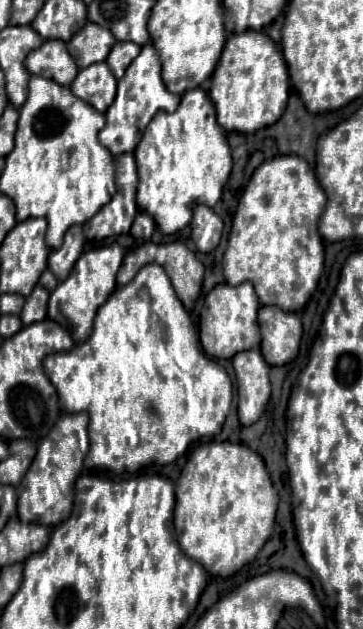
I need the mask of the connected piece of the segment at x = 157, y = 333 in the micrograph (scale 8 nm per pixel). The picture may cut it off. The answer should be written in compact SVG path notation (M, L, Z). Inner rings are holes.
M159 264L143 266L129 284L119 286L99 308L93 334L69 352L49 354L43 366L57 388L61 411L89 414L89 454L84 460L85 467L106 468L117 475L139 471L148 464L169 464L185 454L191 442L219 434L233 398L233 384L227 370L205 356L198 328Z

